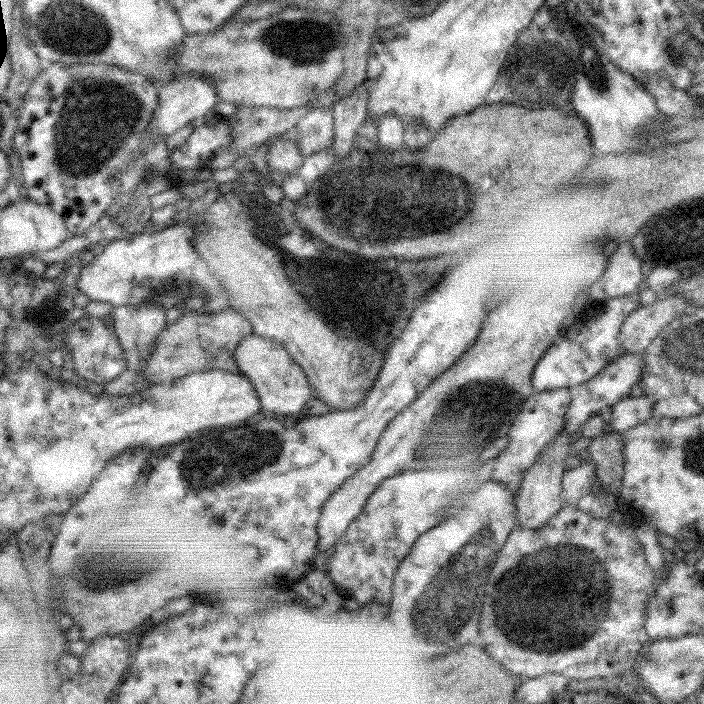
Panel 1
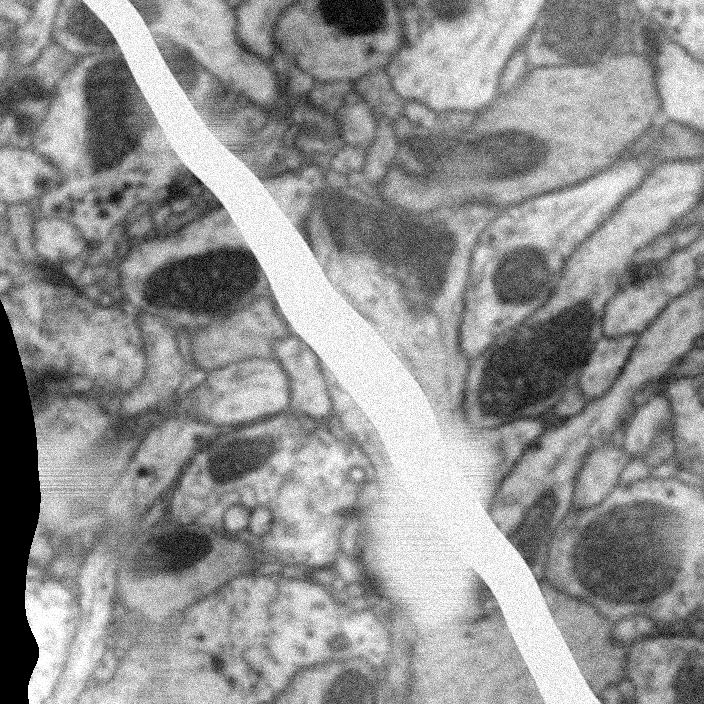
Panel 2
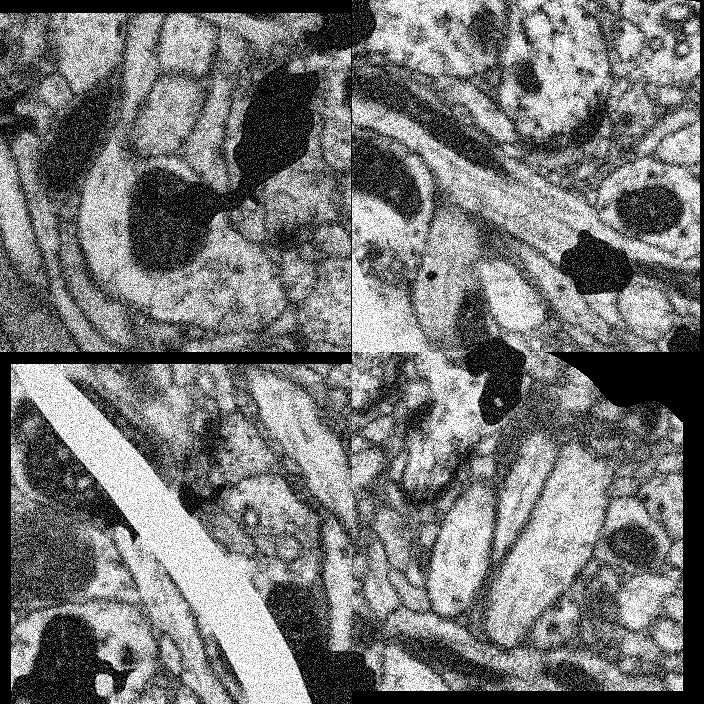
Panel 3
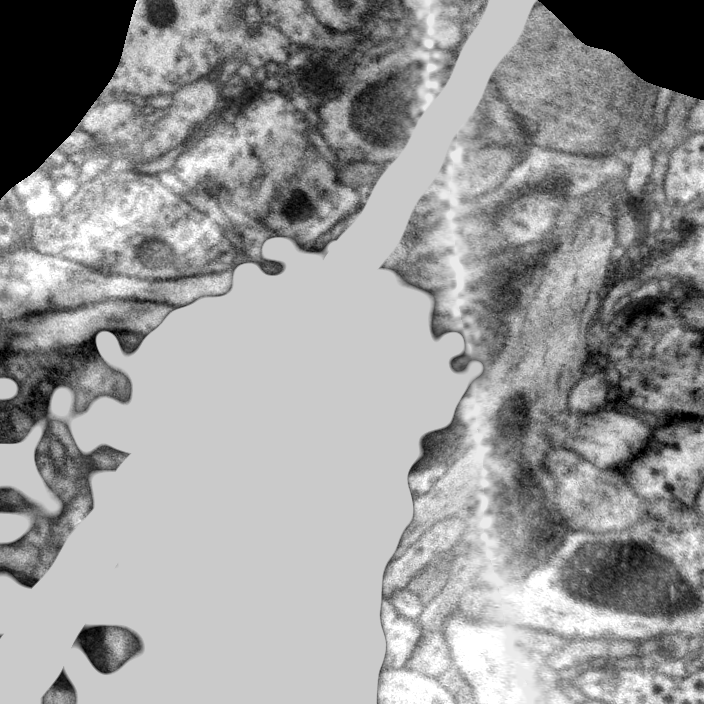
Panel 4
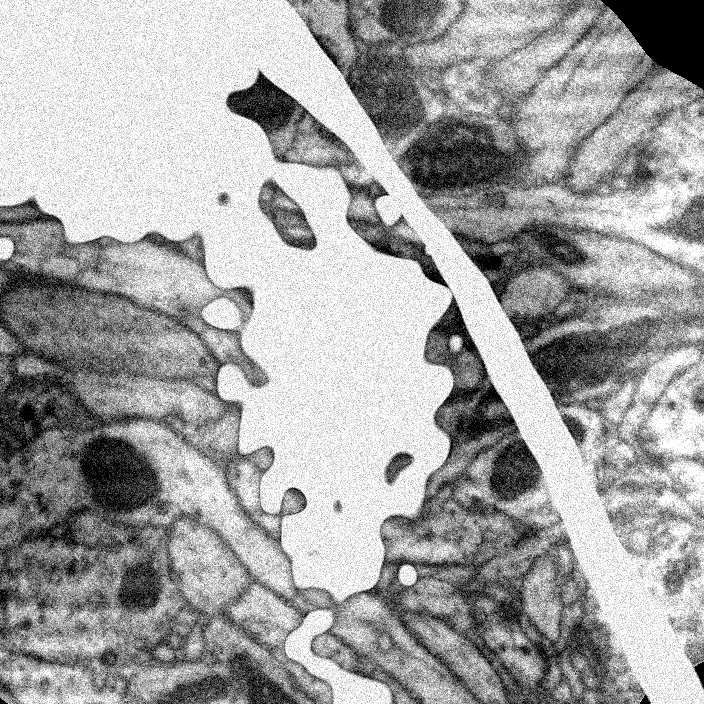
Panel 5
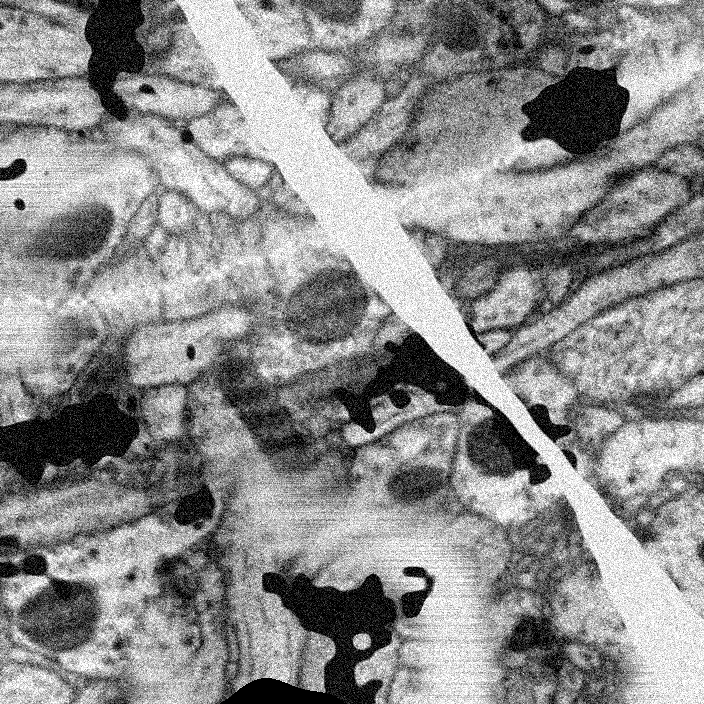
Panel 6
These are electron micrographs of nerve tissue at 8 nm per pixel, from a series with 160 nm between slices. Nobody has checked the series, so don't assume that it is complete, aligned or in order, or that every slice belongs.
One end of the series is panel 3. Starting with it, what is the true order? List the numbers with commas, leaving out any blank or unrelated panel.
3, 5, 6, 4, 2, 1

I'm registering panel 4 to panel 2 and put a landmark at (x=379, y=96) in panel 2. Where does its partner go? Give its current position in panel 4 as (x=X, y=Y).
(x=413, y=655)

